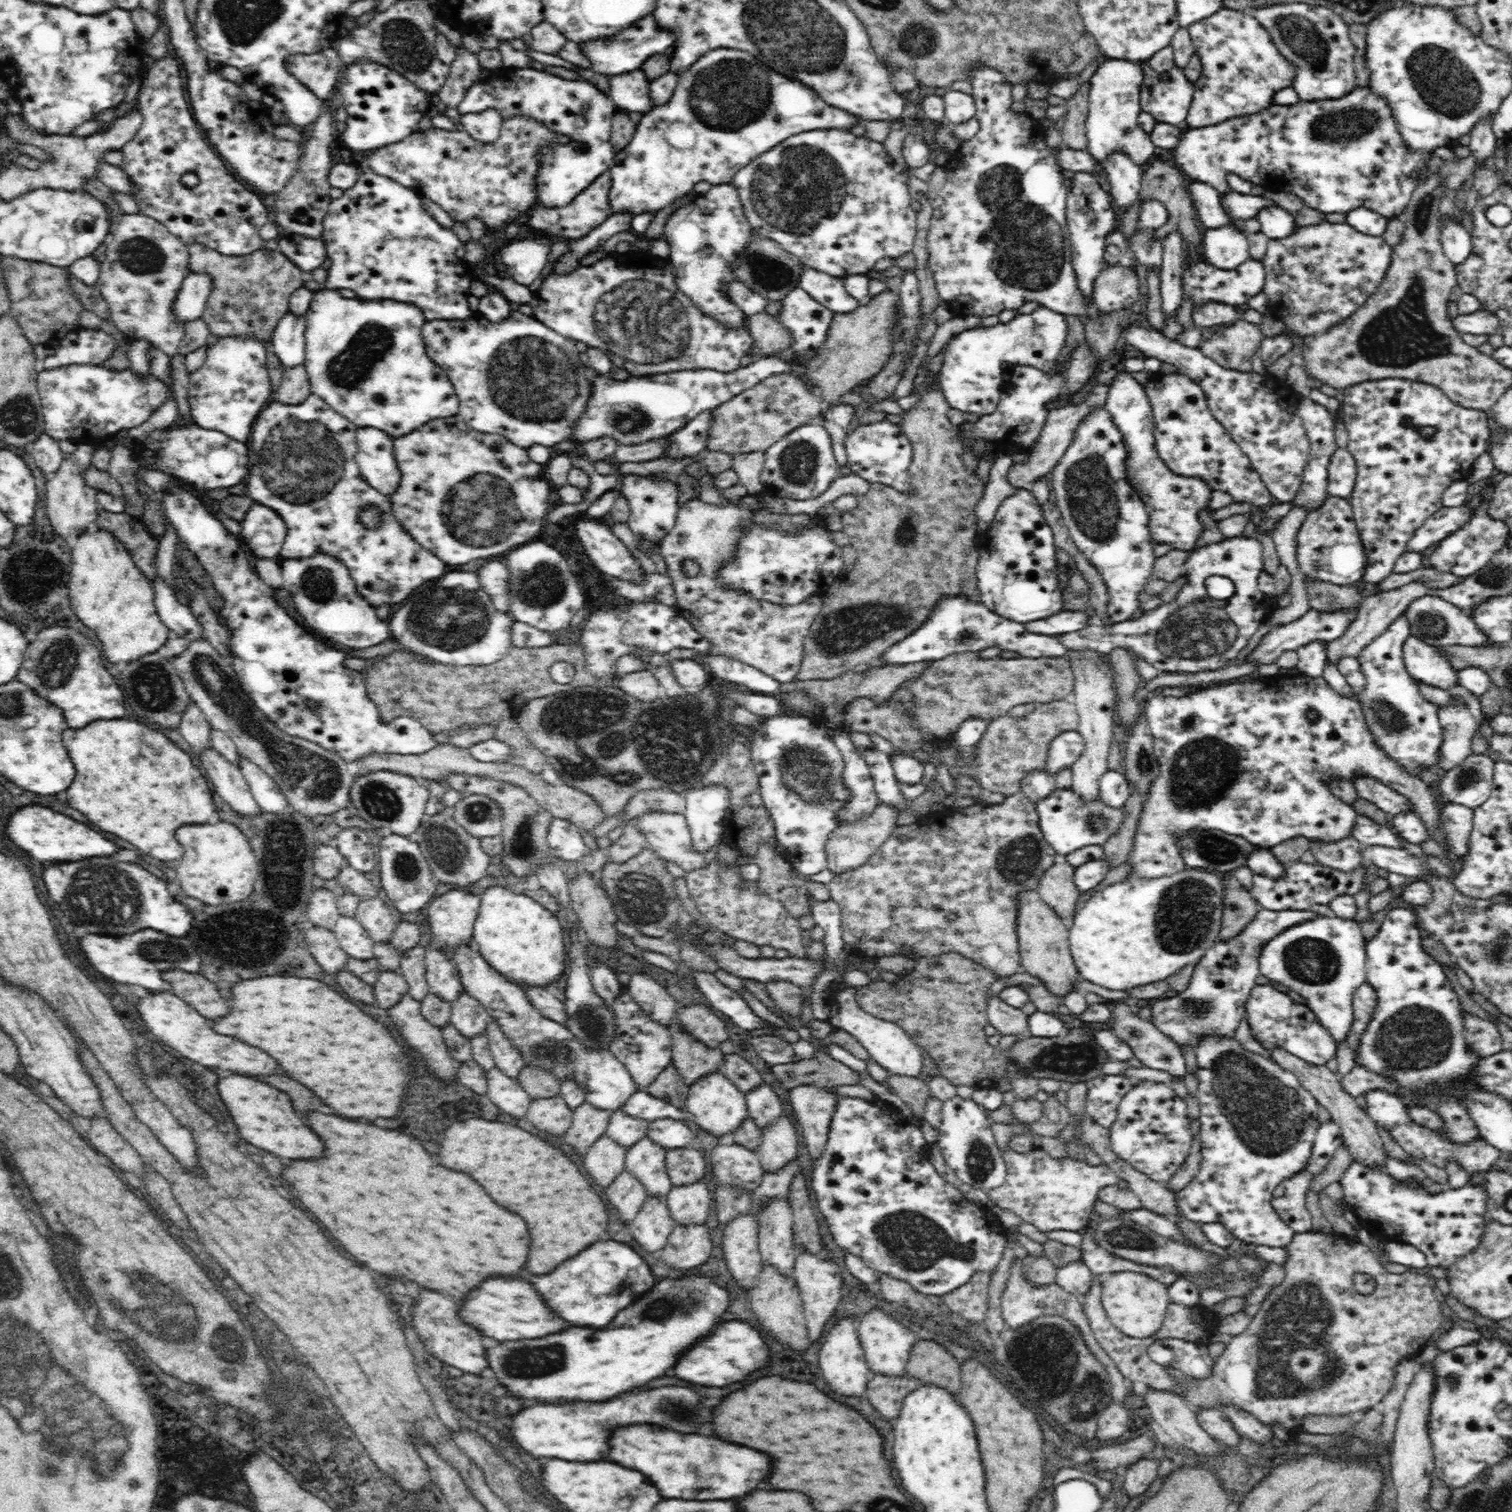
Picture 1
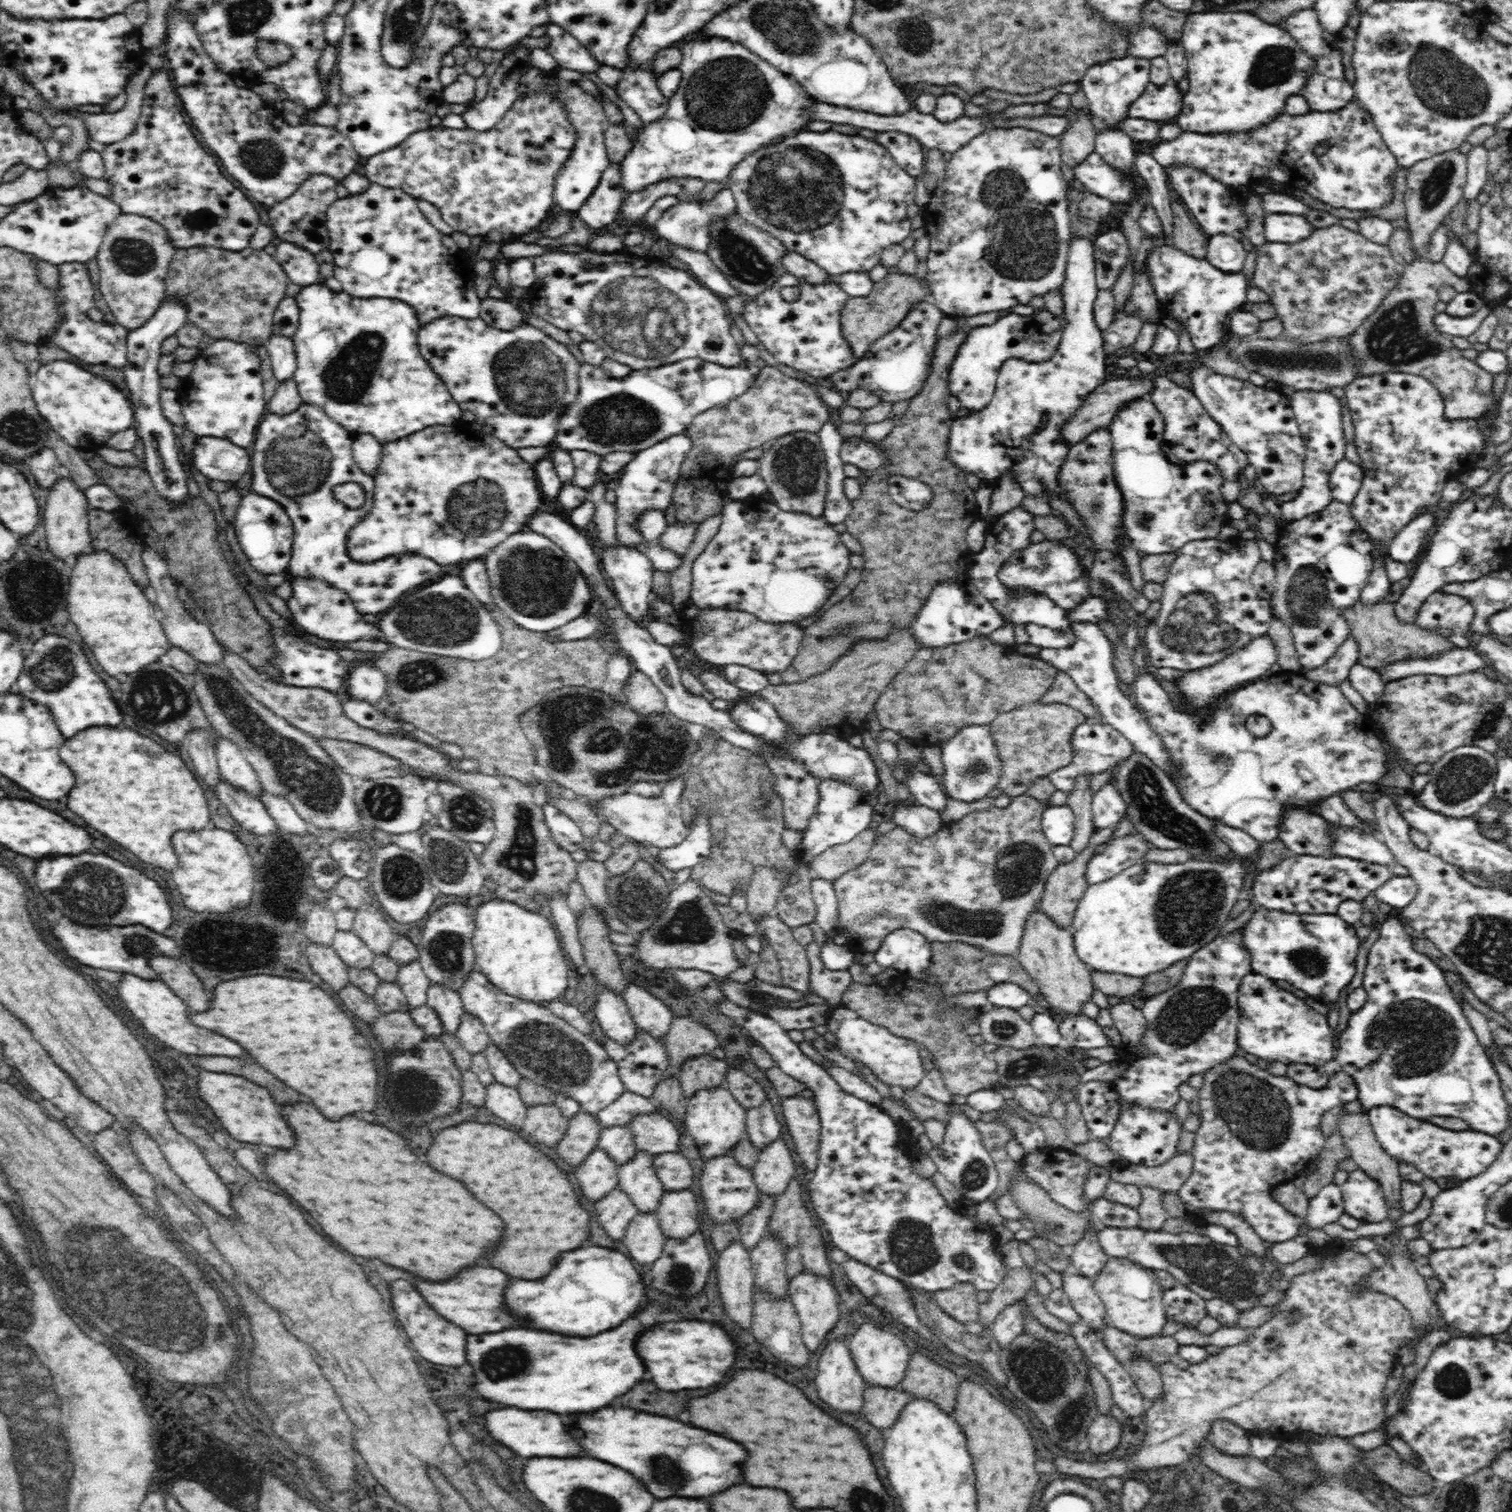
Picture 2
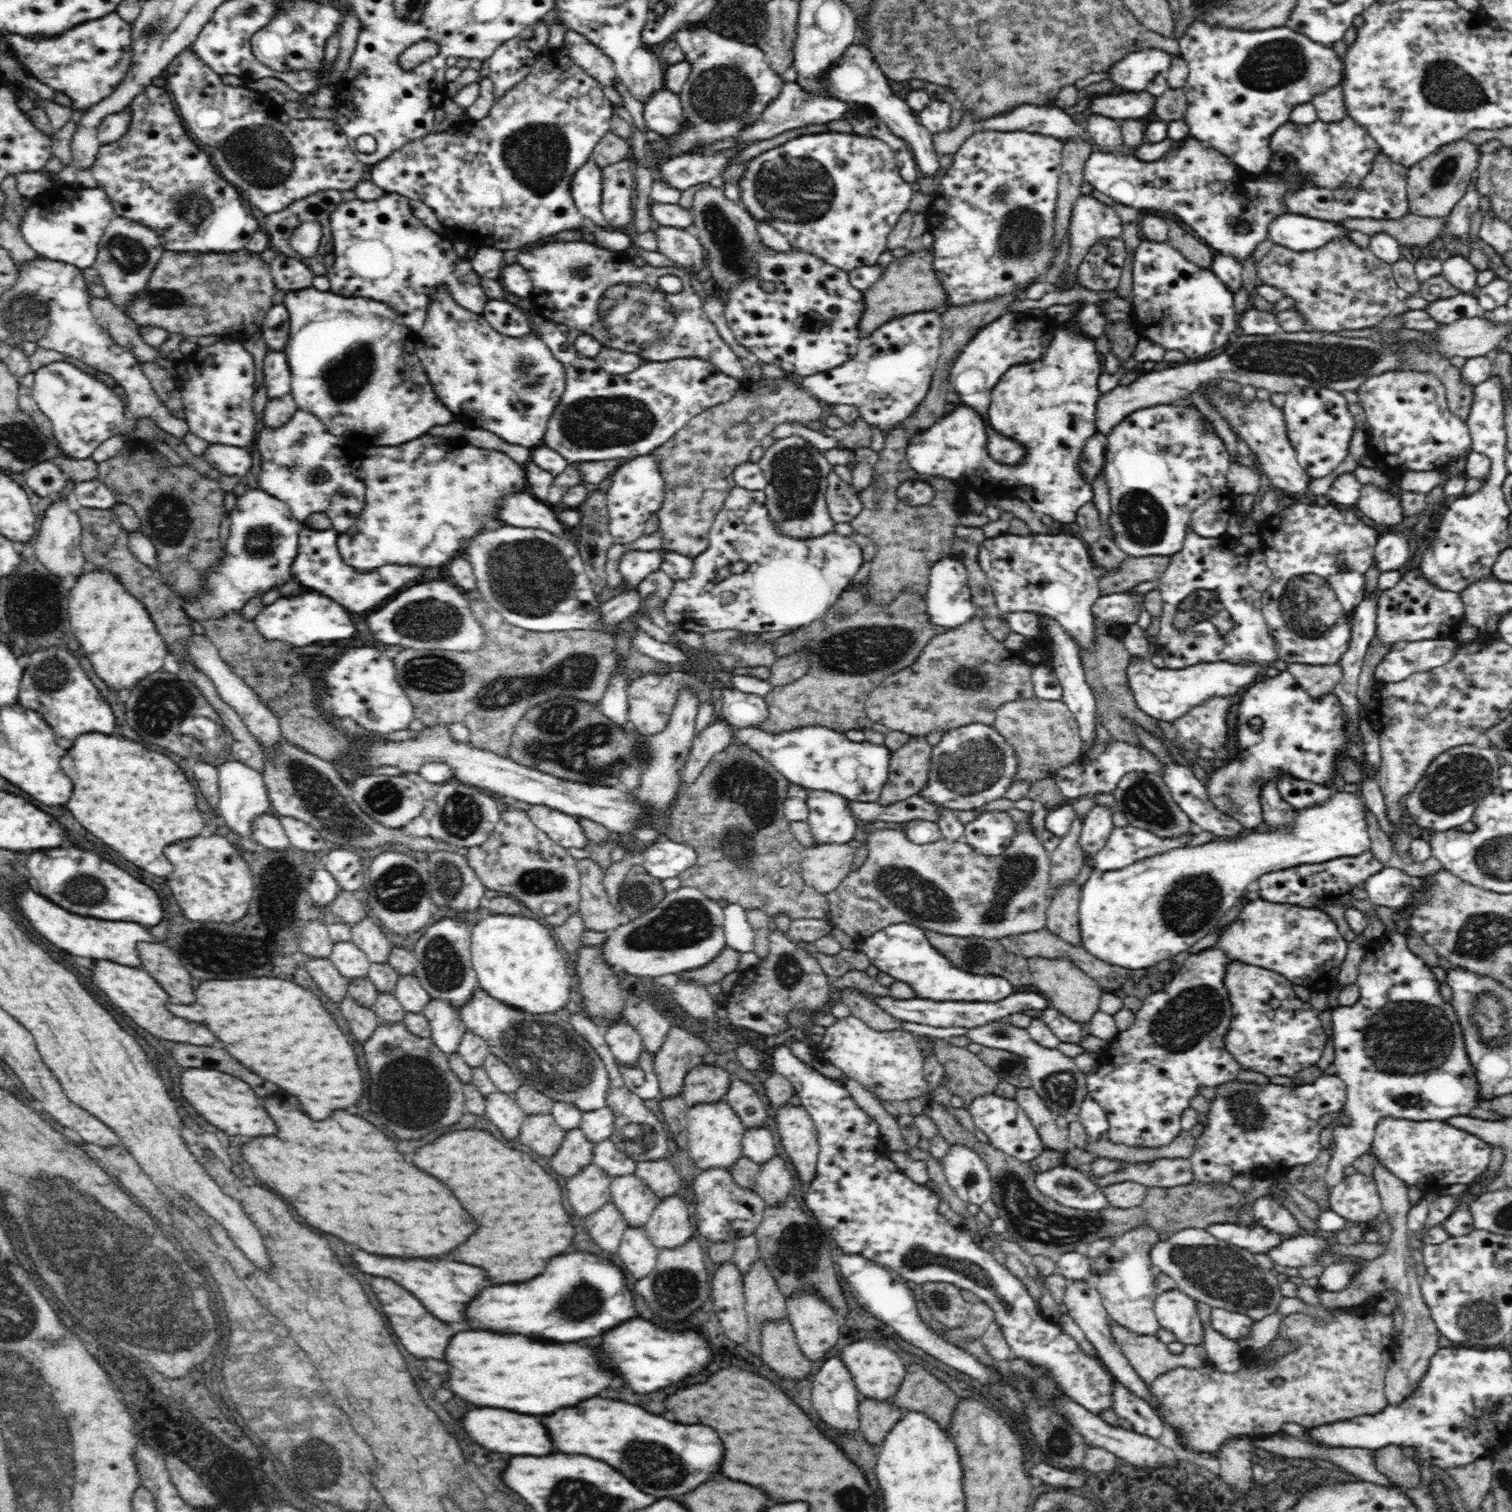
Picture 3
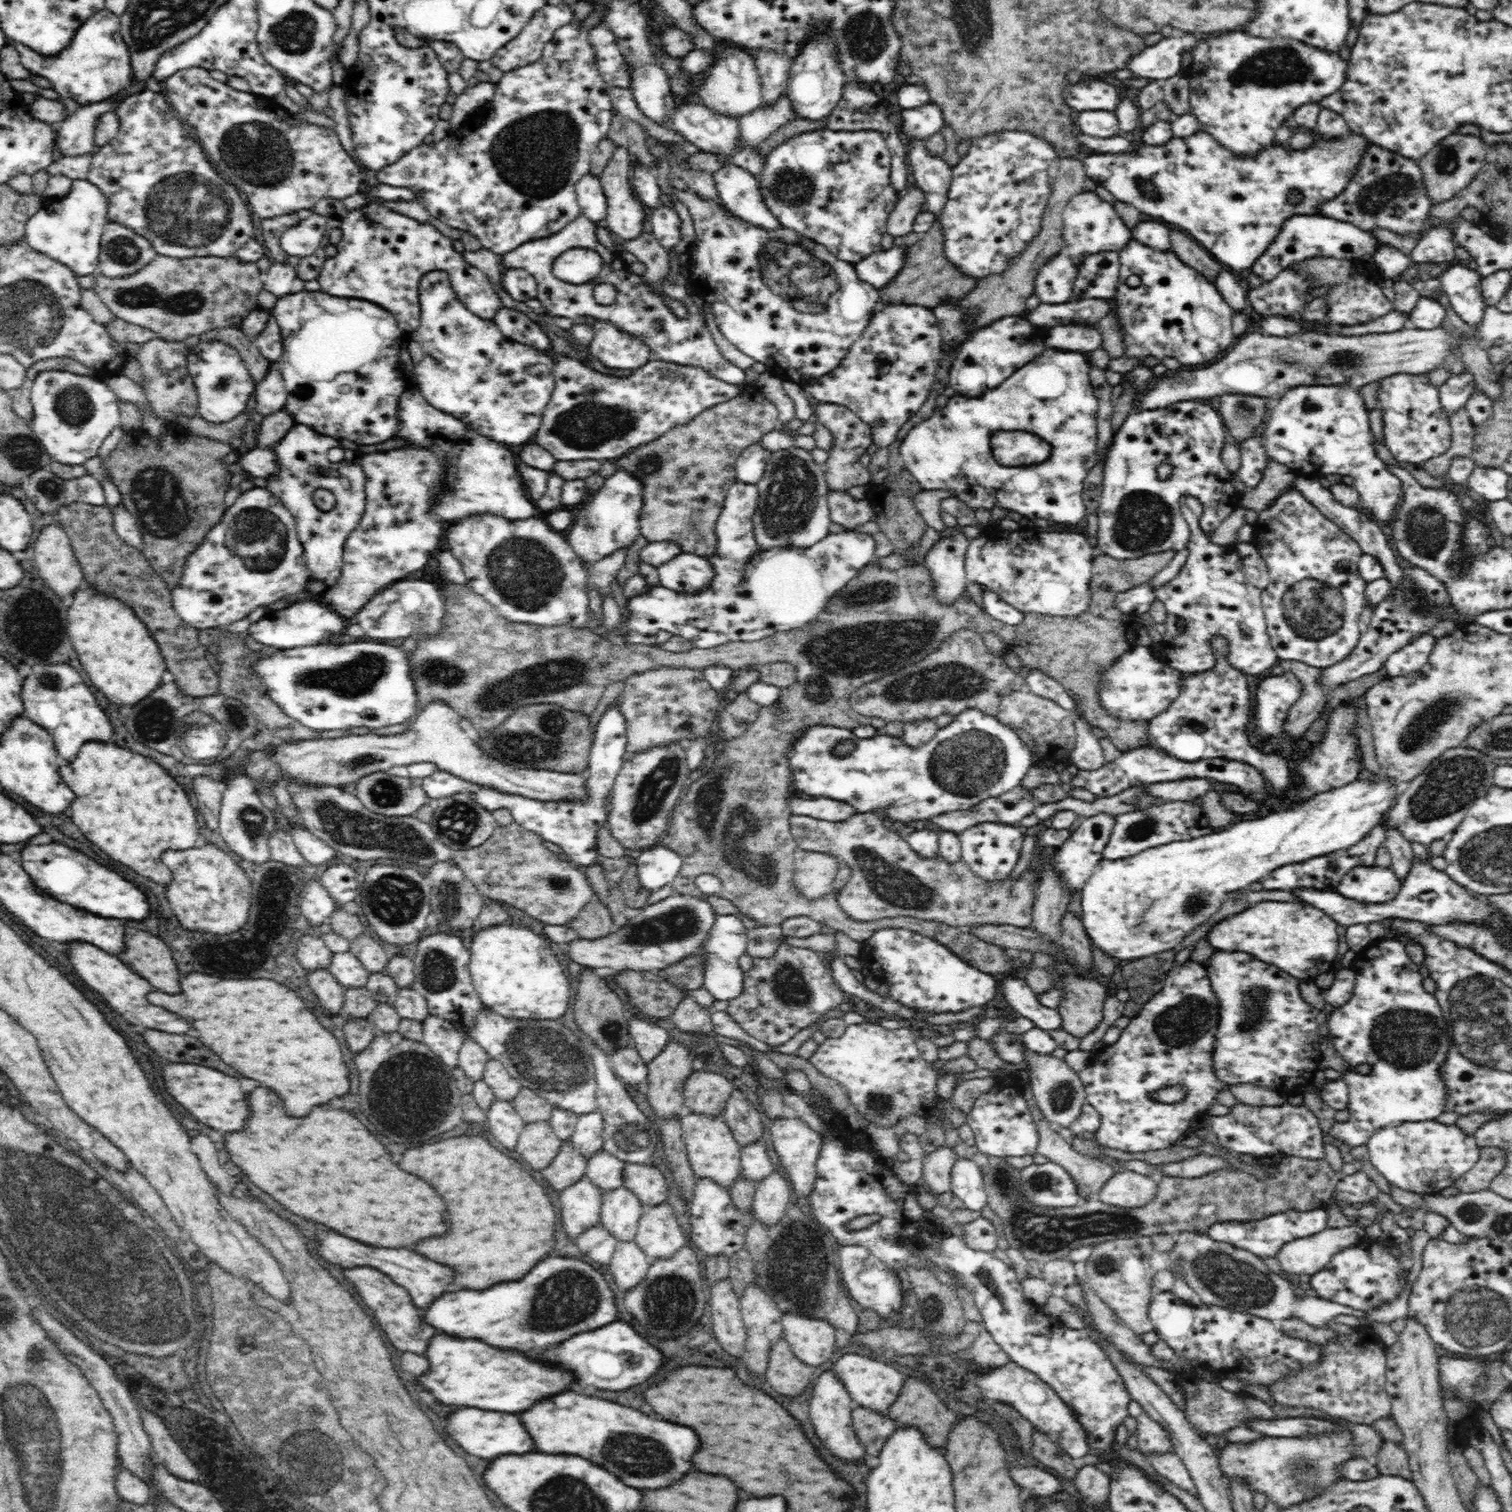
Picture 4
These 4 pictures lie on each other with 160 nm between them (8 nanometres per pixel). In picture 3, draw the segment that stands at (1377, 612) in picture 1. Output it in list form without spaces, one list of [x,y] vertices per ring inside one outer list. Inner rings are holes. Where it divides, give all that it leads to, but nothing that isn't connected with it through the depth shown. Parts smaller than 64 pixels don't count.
[[[1288,663],[1287,671],[1314,697],[1334,691],[1335,684],[1338,684],[1342,676],[1342,667],[1339,663],[1326,666]]]

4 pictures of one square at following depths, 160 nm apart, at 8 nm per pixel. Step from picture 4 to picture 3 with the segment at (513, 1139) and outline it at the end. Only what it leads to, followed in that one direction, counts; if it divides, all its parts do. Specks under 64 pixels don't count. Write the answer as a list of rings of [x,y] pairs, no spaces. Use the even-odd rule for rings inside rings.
[[[498,1090],[485,1097],[485,1116],[498,1127],[500,1136],[506,1140],[519,1136],[519,1130],[527,1118],[511,1095]]]

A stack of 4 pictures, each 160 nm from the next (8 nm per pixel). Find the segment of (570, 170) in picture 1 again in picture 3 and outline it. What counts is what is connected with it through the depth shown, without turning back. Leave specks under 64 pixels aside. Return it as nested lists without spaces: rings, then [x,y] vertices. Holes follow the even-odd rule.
[[[591,156],[580,169],[571,175],[570,196],[578,212],[598,226],[604,227],[607,222],[599,212],[603,189],[601,170],[597,160]]]

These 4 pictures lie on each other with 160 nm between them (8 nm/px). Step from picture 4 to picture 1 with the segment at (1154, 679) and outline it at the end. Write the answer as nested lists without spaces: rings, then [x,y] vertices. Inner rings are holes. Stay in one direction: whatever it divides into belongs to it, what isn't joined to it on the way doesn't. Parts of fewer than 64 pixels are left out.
[[[1316,609],[1306,611],[1299,619],[1286,623],[1278,628],[1272,628],[1266,634],[1260,644],[1255,650],[1252,650],[1246,658],[1246,663],[1252,662],[1253,664],[1274,664],[1277,662],[1280,655],[1287,650],[1296,650],[1304,645],[1308,645],[1312,640],[1320,640],[1326,644],[1338,640],[1342,637],[1344,632],[1350,628],[1350,623],[1356,618],[1356,612],[1351,610],[1340,610],[1340,612],[1320,612]]]

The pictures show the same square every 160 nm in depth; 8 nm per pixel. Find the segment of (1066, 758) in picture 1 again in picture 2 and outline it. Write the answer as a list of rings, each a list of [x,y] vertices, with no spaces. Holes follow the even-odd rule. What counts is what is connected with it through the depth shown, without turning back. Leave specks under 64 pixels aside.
[[[1084,722],[1078,725],[1074,732],[1072,732],[1072,747],[1074,747],[1074,758],[1072,762],[1054,770],[1049,775],[1049,779],[1058,790],[1070,794],[1070,790],[1074,788],[1074,784],[1079,777],[1083,775],[1090,777],[1091,775],[1098,775],[1101,772],[1115,772],[1118,766],[1128,760],[1134,754],[1135,748],[1133,744],[1114,727],[1109,724],[1102,724],[1102,722]]]

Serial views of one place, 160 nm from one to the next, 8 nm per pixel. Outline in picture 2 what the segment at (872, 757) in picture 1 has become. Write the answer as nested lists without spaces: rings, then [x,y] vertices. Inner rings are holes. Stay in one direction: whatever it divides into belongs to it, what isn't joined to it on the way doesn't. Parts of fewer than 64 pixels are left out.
[[[900,801],[890,805],[892,806],[893,821],[897,826],[909,831],[910,834],[917,835],[918,838],[932,836],[944,824],[938,811],[927,806],[918,804],[905,806]]]

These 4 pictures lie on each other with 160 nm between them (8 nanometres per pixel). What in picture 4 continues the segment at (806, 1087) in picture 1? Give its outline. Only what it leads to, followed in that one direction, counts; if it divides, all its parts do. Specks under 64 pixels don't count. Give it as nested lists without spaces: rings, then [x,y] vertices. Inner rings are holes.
[[[786,1115],[782,1119],[773,1120],[772,1126],[770,1126],[770,1138],[772,1138],[772,1146],[778,1158],[780,1164],[784,1166],[786,1176],[790,1179],[791,1189],[794,1190],[796,1196],[808,1197],[808,1194],[812,1192],[817,1179],[816,1161],[820,1154],[820,1148],[822,1146],[822,1137],[793,1115]]]

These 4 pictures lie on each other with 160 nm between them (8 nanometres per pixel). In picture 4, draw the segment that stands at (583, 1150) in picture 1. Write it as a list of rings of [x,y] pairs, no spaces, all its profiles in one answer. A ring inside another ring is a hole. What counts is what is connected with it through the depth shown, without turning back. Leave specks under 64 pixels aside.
[[[571,1139],[565,1140],[560,1152],[554,1157],[550,1166],[540,1170],[542,1178],[548,1180],[548,1186],[556,1192],[562,1192],[568,1186],[576,1184],[585,1177],[588,1158],[584,1158],[573,1147]]]

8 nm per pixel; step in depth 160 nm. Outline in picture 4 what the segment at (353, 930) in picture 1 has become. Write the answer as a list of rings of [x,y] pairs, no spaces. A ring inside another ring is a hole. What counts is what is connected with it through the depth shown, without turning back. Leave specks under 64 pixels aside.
[[[350,951],[333,954],[328,969],[346,989],[364,987],[370,974]]]

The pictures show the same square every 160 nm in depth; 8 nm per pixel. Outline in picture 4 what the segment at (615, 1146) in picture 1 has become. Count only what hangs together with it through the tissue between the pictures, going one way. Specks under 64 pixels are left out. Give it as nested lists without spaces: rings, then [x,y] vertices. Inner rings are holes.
[[[587,1177],[560,1194],[560,1222],[573,1242],[588,1228],[599,1224],[603,1191]]]

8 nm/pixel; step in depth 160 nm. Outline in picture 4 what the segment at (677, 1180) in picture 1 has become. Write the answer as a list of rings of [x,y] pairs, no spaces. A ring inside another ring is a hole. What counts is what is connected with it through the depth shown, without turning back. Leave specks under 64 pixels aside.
[[[626,1163],[623,1170],[623,1186],[638,1196],[647,1208],[664,1203],[668,1184],[662,1172],[652,1164]]]

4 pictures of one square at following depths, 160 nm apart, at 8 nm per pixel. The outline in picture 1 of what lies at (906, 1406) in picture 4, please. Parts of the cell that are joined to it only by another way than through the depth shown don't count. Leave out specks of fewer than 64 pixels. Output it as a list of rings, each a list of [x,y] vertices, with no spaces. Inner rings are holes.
[[[916,1340],[905,1371],[923,1380],[924,1385],[936,1383],[957,1392],[962,1386],[960,1361],[936,1341]]]

